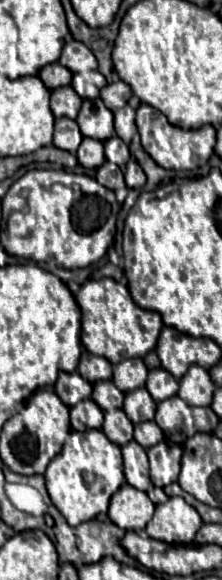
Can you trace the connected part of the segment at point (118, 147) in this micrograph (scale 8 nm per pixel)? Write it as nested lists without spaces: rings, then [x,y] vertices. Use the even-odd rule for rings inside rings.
[[[114,136],[114,138],[110,138],[110,140],[104,142],[104,154],[106,154],[108,162],[118,164],[120,168],[124,168],[126,162],[128,162],[128,158],[130,158],[128,146],[118,136]]]

